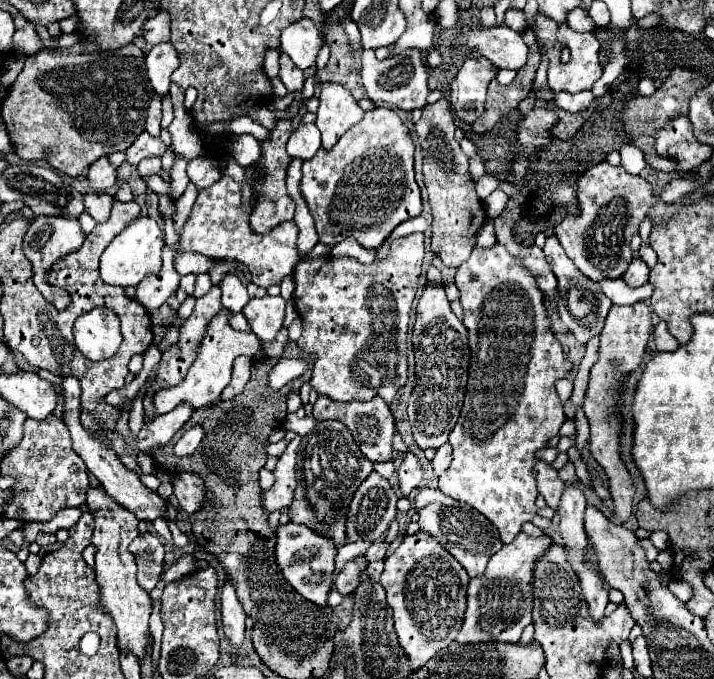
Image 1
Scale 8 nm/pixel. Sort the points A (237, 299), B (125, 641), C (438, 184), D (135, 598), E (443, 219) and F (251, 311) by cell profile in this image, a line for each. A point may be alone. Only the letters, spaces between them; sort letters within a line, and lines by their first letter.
A
B D
C E
F

